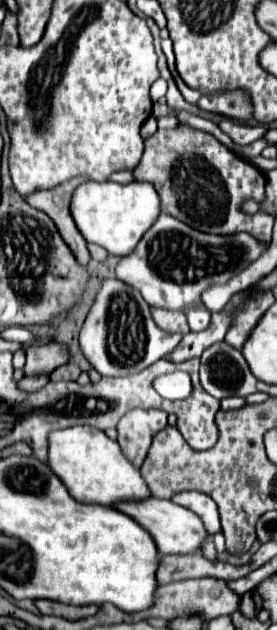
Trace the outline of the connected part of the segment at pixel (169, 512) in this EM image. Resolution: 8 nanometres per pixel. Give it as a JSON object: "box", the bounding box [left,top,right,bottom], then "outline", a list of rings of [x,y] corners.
{"box":[116,497,210,555],"outline":[[[150,497],[146,501],[128,501],[116,507],[122,513],[128,513],[130,517],[134,517],[156,541],[158,551],[162,555],[190,555],[190,553],[198,553],[202,549],[202,545],[206,543],[206,539],[210,537],[206,533],[206,527],[202,525],[202,519],[192,513],[186,507],[180,507],[176,503],[172,503],[170,499],[156,499]]]}

